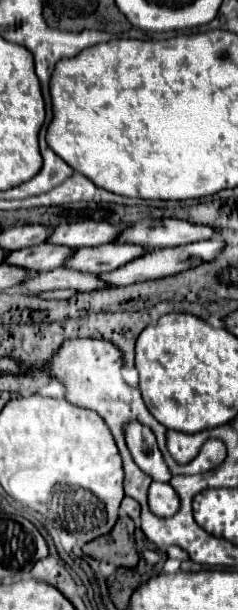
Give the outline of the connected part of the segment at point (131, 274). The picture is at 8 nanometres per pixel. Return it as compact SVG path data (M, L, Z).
M206 239L206 241L196 241L196 243L188 243L188 245L178 245L178 247L150 249L142 257L136 257L136 259L128 261L126 265L110 271L110 273L100 273L98 279L104 281L108 287L124 287L124 285L132 285L138 281L158 279L158 277L180 273L180 271L194 267L194 265L200 265L200 261L208 261L210 257L214 257L218 253L218 249L222 249L222 241L218 241L218 239Z

